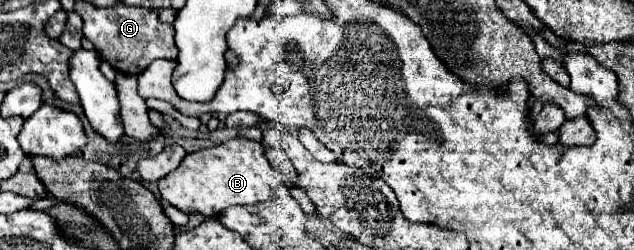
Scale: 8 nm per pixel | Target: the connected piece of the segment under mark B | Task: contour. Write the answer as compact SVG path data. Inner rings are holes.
M233 137L231 141L185 155L181 165L167 177L157 181L161 199L183 213L199 213L203 217L219 217L231 205L255 205L271 199L281 185L279 175L271 169L263 145Z

